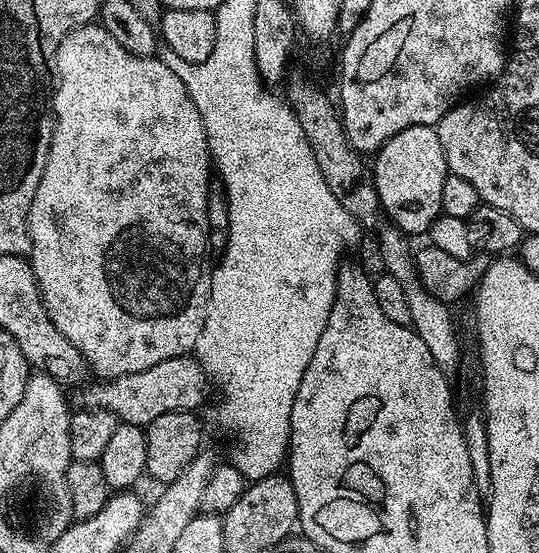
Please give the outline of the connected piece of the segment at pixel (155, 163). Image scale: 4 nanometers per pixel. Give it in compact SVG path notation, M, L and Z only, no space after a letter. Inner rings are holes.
M96 22L83 24L82 27L75 28L73 32L66 34L66 38L62 38L62 42L56 47L56 53L54 55L54 80L57 80L57 84L56 88L54 84L54 95L50 100L51 113L55 116L53 138L50 142L50 150L48 151L48 161L42 170L42 178L38 182L38 190L34 194L34 202L28 211L28 233L30 234L30 242L32 243L30 263L32 273L36 279L36 285L40 288L40 297L46 306L46 314L50 318L50 322L54 322L54 326L58 326L58 330L62 330L64 337L78 348L84 361L90 365L91 371L95 375L97 372L97 377L100 378L111 378L121 376L122 374L138 374L138 370L150 370L150 366L158 366L158 362L166 362L166 358L187 356L195 349L196 343L198 342L198 334L202 334L202 326L206 322L210 286L212 285L212 268L210 267L210 263L208 264L208 252L210 253L210 245L208 243L208 194L210 191L210 185L208 185L208 168L210 172L210 153L208 151L206 130L202 122L202 114L198 114L198 106L194 106L194 102L190 98L190 94L186 90L182 78L178 78L178 74L174 74L174 70L170 70L170 66L166 66L156 56L139 56L138 54L134 54L122 42L110 38L110 34L105 28Z

